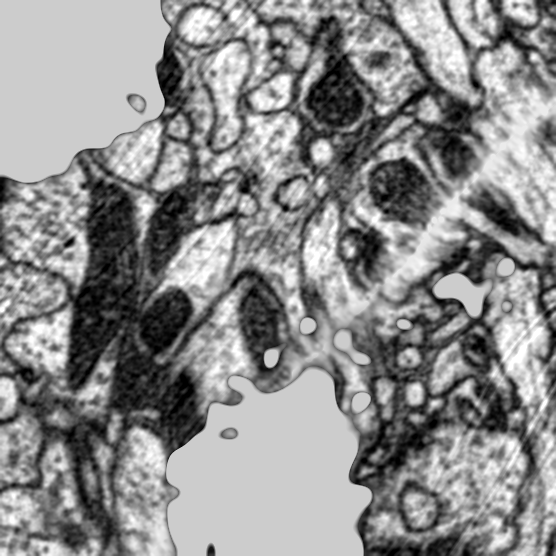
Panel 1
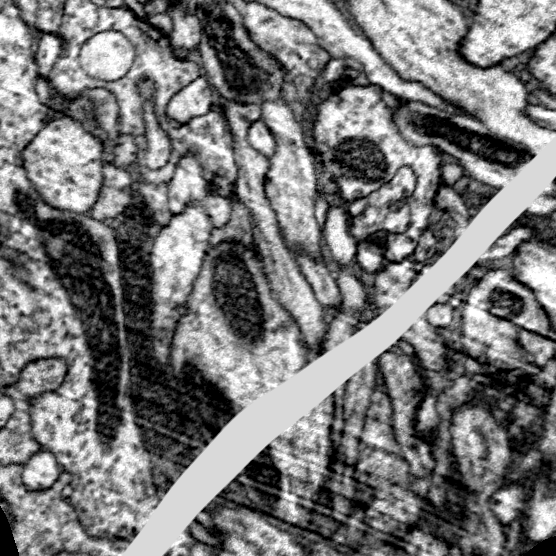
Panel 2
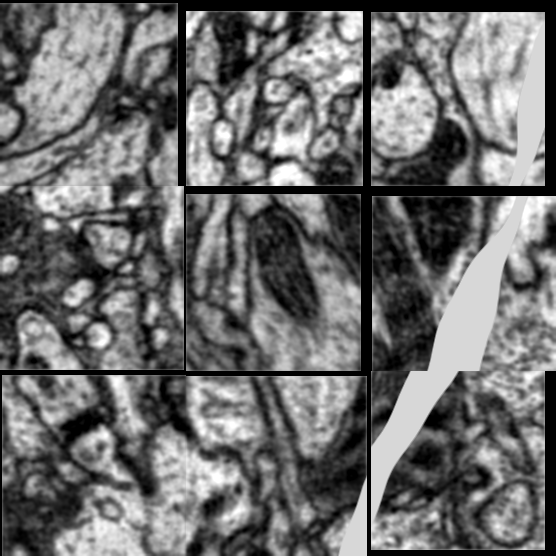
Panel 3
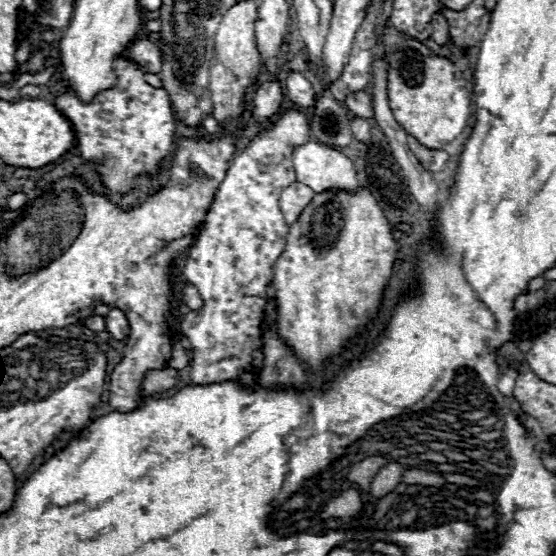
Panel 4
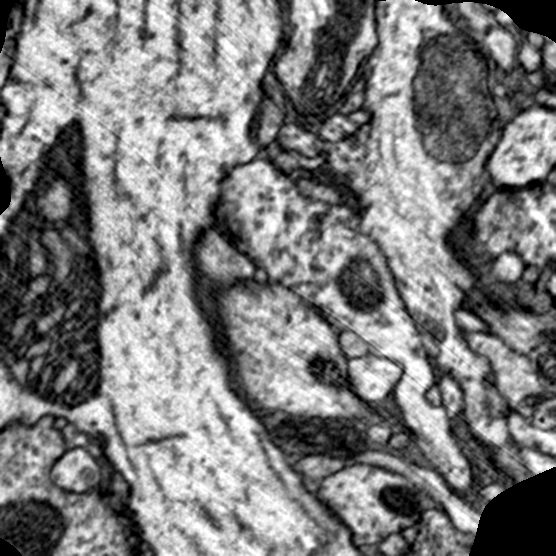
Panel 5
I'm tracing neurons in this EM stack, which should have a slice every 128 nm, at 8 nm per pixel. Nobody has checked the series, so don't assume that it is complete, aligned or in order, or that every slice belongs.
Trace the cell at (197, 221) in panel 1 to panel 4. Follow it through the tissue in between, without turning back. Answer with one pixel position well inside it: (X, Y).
(361, 128)

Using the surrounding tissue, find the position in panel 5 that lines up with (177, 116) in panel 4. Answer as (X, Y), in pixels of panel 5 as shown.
(470, 282)

